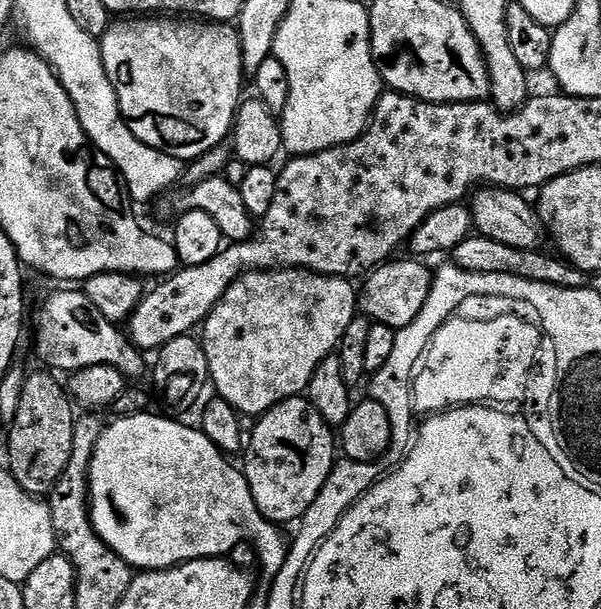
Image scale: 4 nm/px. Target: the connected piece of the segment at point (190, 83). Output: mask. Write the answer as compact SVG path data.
M130 16L125 20L111 21L109 28L106 29L105 36L100 39L100 45L104 68L108 72L108 80L112 80L112 88L118 97L120 112L125 118L132 136L136 136L136 140L140 140L143 146L156 148L157 151L164 152L165 155L170 155L174 159L191 162L201 158L208 151L214 150L229 137L238 107L242 102L242 95L240 96L240 94L242 92L242 77L244 77L242 46L239 44L237 29L233 25L172 16Z

